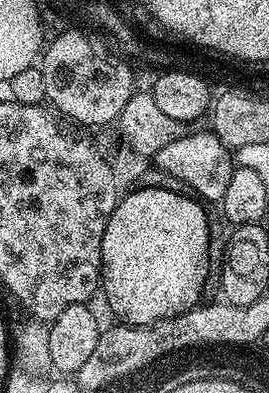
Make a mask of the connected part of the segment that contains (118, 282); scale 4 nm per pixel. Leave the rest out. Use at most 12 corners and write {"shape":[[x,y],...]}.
{"shape":[[135,188],[108,218],[100,288],[119,321],[203,299],[212,221]]}

